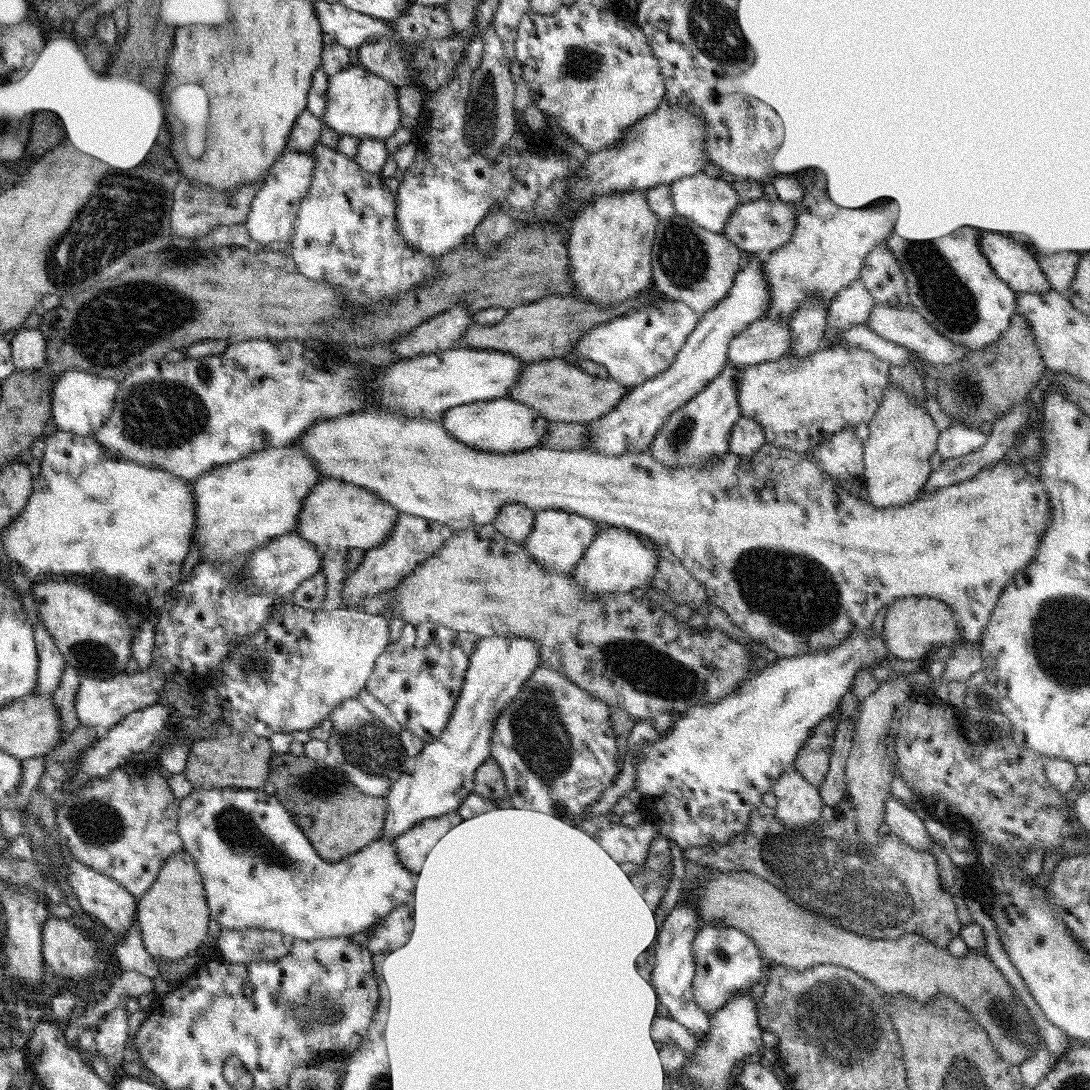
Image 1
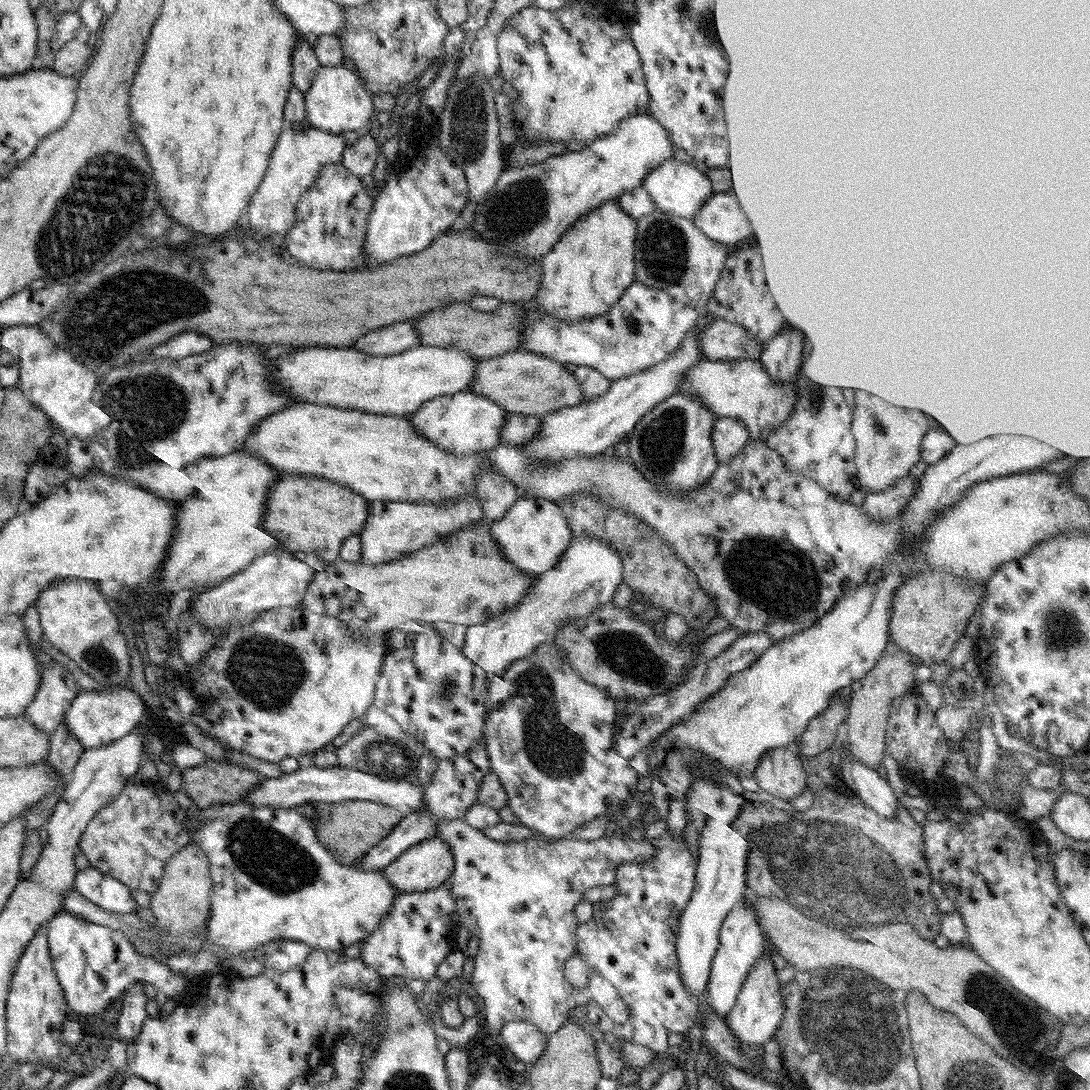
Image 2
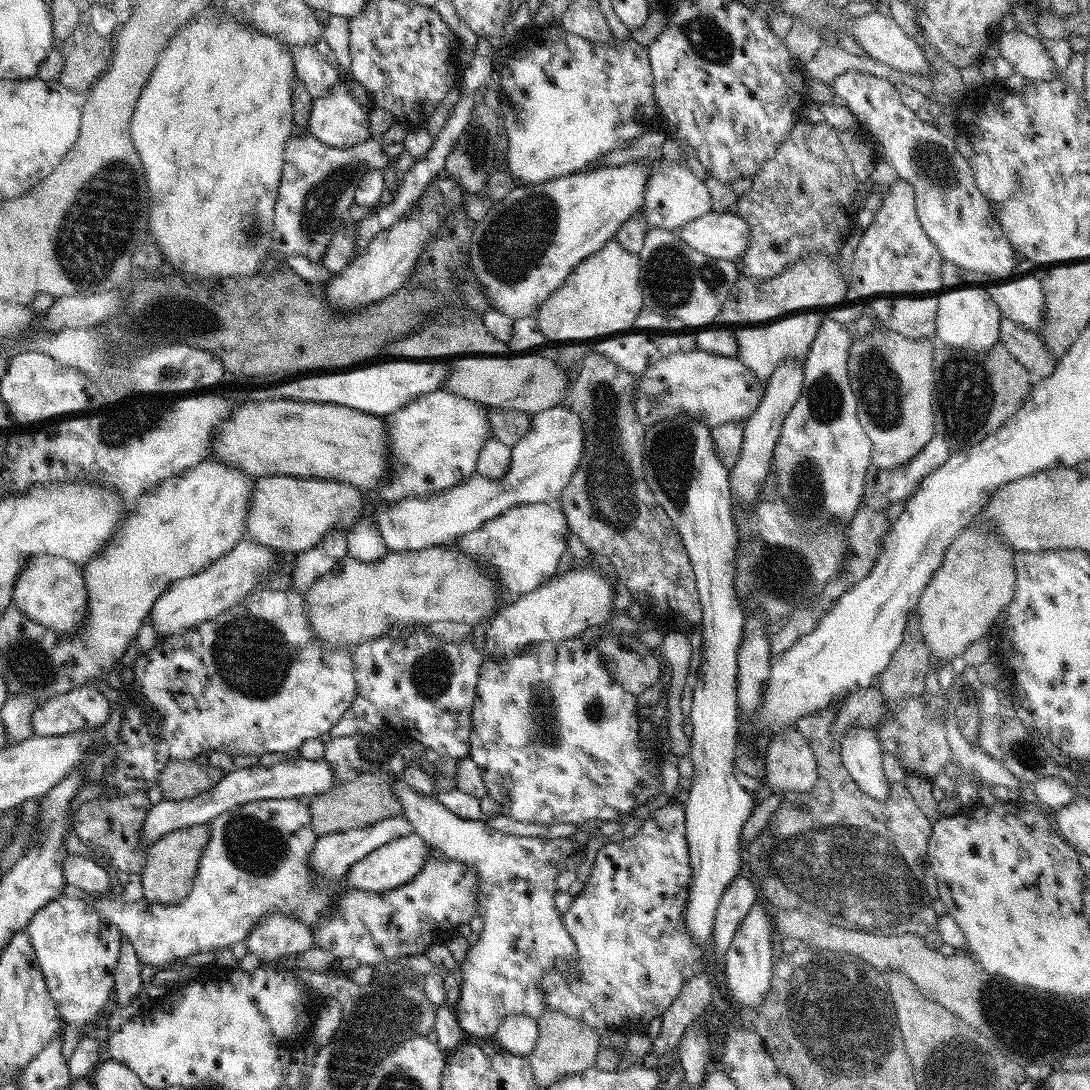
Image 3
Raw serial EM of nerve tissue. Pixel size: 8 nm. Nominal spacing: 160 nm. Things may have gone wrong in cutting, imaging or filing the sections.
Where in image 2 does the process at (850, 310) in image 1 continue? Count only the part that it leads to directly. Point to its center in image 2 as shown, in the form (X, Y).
(818, 442)

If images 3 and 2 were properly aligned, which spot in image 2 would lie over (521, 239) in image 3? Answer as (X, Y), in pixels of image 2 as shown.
(508, 219)

